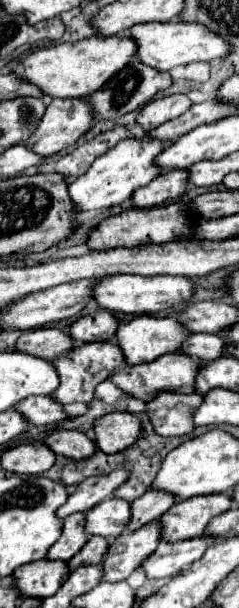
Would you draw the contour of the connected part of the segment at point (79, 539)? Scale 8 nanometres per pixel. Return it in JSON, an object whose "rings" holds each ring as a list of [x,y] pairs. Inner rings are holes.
{"rings":[[[77,512],[63,520],[63,534],[61,538],[51,546],[47,558],[51,560],[69,560],[75,556],[89,540],[89,534],[85,532],[85,514]]]}

